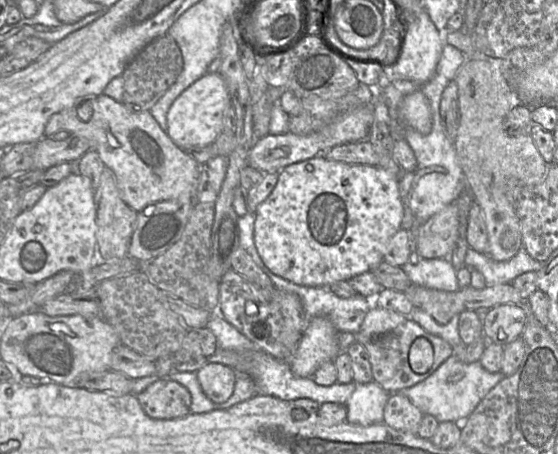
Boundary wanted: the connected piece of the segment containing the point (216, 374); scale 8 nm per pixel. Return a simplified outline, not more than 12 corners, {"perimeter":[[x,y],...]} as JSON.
{"perimeter":[[208,363],[197,374],[203,392],[224,403],[233,394],[234,369]]}

